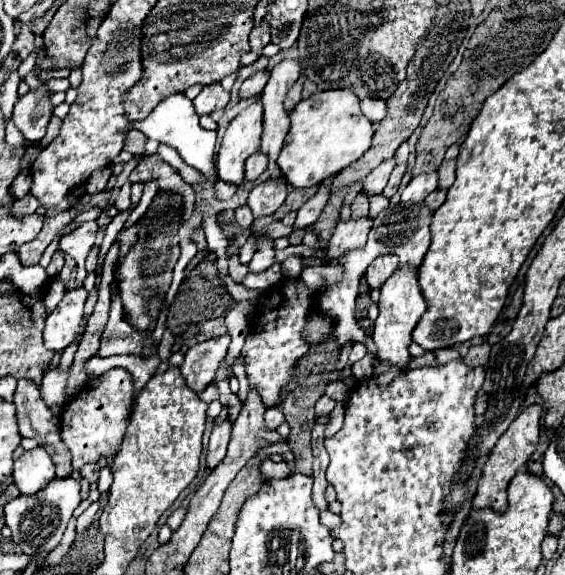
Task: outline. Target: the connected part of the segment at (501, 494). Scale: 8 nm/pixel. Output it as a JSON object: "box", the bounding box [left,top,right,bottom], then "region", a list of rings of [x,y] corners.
{"box":[472,405,542,513],"region":[[[530,405],[526,407],[506,429],[506,433],[498,439],[494,449],[490,451],[490,457],[482,469],[482,479],[478,483],[476,497],[472,501],[472,509],[492,509],[496,513],[504,513],[508,507],[506,501],[506,487],[512,481],[512,477],[520,471],[520,467],[526,465],[530,455],[536,451],[538,437],[540,437],[540,417],[542,417],[542,407],[540,405]]]}

